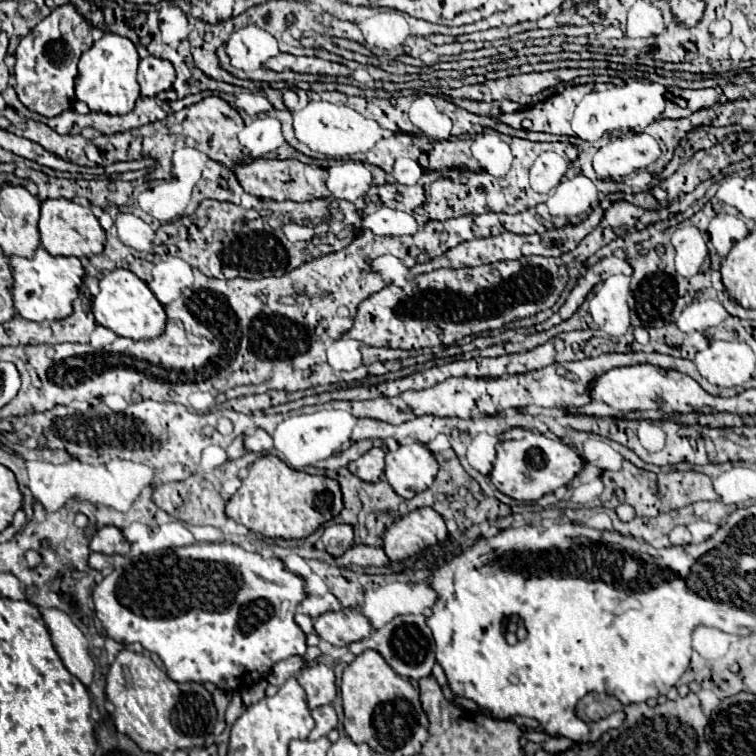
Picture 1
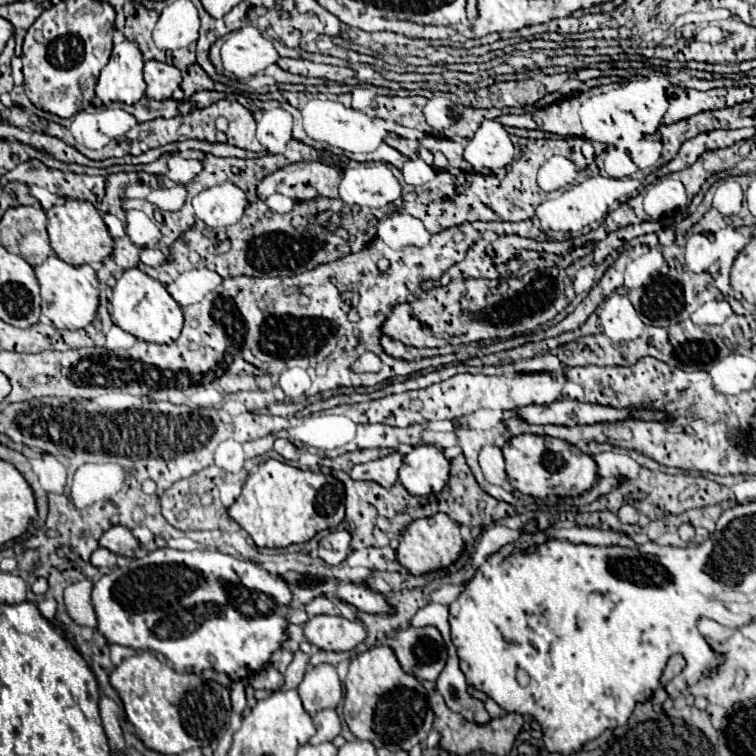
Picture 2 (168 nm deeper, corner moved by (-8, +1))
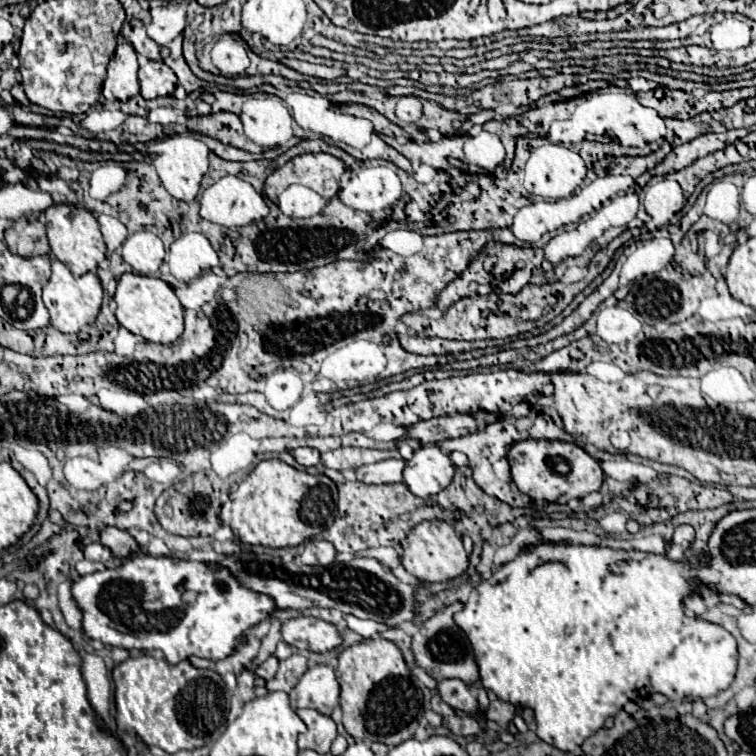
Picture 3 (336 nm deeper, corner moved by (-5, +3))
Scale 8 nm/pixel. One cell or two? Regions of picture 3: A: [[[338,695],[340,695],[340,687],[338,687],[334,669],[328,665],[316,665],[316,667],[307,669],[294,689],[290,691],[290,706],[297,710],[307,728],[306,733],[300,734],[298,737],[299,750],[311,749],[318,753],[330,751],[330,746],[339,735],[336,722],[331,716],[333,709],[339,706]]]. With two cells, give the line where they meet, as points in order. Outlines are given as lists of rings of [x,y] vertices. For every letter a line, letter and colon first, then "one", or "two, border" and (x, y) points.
A: two, border (296, 709), (311, 707), (330, 716)

